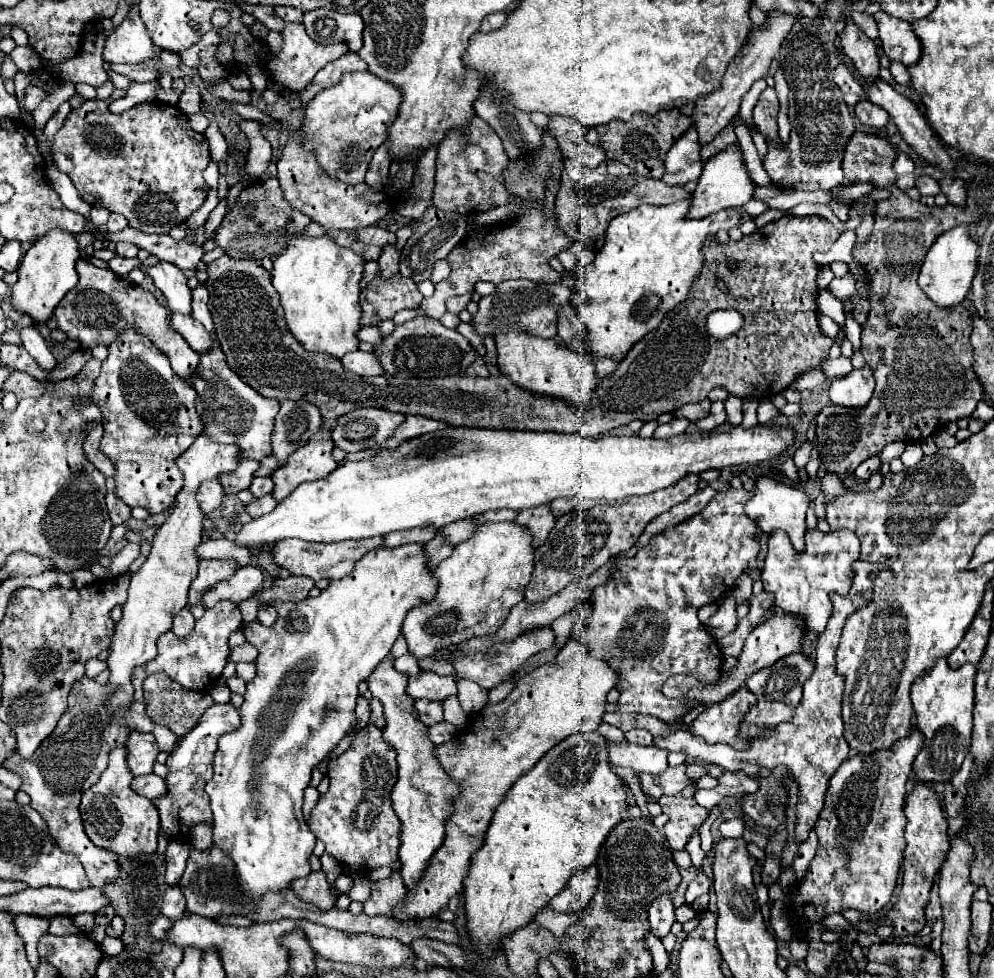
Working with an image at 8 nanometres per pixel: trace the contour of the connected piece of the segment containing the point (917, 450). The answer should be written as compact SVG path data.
M907 442L900 459L906 468L913 468L922 460L923 455L919 442Z

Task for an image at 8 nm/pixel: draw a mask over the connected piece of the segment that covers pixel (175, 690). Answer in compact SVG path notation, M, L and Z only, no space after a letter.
M164 672L150 674L144 680L144 700L146 700L146 712L148 712L150 720L160 724L160 726L170 728L176 736L188 734L198 724L204 710L208 710L214 704L210 694L206 694L206 692L186 692L178 682L170 680L170 676L166 676Z

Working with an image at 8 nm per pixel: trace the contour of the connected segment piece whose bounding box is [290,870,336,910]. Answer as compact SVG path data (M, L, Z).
M322 870L310 872L310 876L306 876L306 880L294 880L294 884L290 884L290 888L294 890L296 896L300 896L306 902L316 904L320 910L328 910L336 902L336 896L332 894L332 886L328 884L326 874Z

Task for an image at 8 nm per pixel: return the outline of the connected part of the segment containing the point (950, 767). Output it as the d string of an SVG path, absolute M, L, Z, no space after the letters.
M940 658L936 666L912 686L912 708L916 714L916 728L924 736L920 754L914 760L912 776L920 784L948 782L962 766L970 748L972 736L972 708L974 708L974 676L976 668L964 664L958 670L950 670L946 658Z

